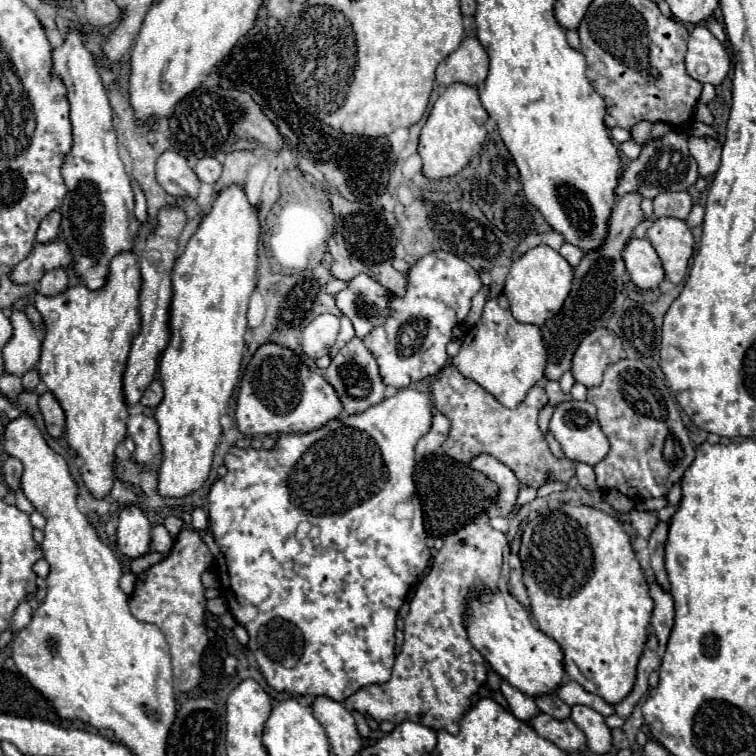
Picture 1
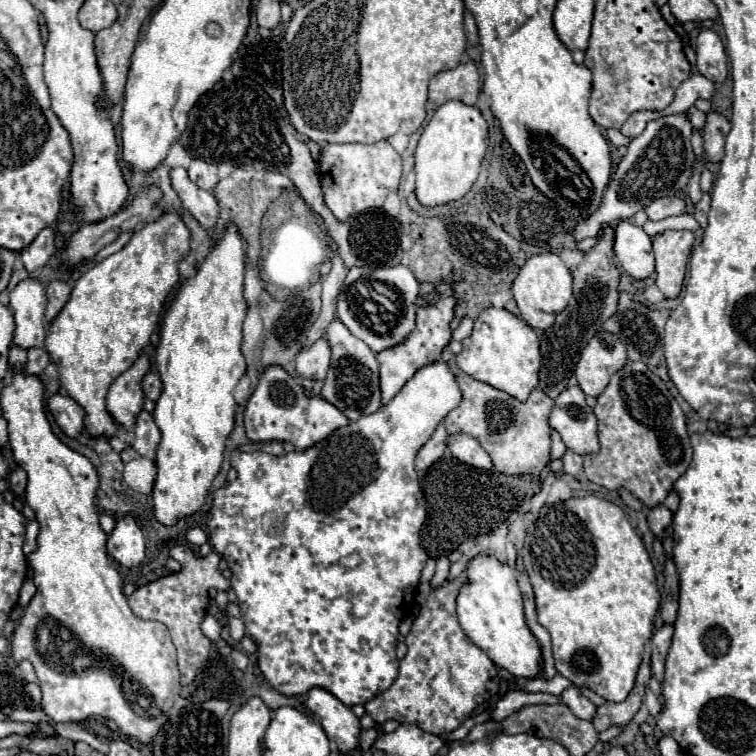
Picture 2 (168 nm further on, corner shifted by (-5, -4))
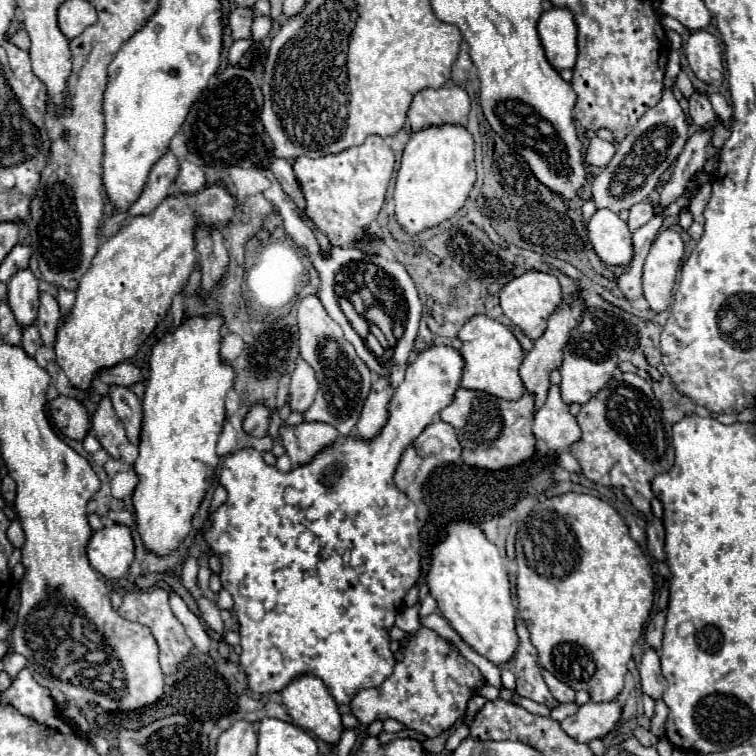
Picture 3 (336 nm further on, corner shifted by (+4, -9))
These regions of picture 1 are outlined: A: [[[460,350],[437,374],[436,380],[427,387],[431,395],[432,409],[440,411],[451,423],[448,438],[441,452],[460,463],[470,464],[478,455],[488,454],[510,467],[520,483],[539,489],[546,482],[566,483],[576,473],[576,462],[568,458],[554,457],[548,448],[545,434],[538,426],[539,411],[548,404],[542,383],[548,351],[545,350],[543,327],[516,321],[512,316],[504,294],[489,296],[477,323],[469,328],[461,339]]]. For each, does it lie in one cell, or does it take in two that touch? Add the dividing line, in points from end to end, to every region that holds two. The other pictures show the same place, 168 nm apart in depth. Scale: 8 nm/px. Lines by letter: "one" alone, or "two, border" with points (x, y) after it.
A: two, border (450, 363), (507, 407), (515, 406), (535, 385), (541, 384)

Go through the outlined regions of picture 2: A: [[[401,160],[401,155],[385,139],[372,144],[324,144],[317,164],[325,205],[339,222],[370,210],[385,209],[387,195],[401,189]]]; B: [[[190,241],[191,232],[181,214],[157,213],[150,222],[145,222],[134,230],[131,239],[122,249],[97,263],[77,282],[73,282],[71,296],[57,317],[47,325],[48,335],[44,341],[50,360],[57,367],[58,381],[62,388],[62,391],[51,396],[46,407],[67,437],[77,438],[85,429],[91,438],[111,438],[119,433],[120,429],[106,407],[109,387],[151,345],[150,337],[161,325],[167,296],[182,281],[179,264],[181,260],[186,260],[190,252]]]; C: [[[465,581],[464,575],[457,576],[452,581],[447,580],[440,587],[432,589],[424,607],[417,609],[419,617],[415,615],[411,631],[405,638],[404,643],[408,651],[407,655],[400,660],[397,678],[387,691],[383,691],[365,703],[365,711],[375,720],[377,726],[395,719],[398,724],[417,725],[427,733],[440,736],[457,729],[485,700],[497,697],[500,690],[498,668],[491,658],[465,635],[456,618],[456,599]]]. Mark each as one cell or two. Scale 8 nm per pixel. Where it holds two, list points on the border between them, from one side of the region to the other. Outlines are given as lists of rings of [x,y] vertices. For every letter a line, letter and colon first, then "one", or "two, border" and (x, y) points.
A: one
B: two, border (62, 391), (67, 393), (84, 410), (83, 426), (85, 428)
C: one

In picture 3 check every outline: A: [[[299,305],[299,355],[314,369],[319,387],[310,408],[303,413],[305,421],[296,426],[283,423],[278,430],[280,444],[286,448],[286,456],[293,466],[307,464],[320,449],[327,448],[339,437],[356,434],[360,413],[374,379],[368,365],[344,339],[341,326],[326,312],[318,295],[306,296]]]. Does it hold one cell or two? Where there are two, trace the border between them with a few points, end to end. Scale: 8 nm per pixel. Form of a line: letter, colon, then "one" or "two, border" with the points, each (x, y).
A: two, border (305, 421), (326, 421), (338, 432), (339, 436)

